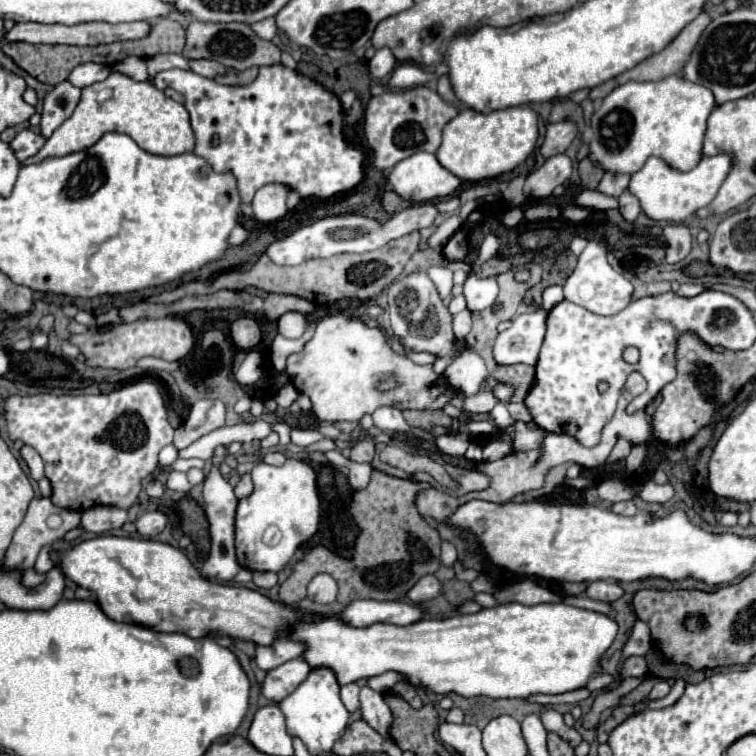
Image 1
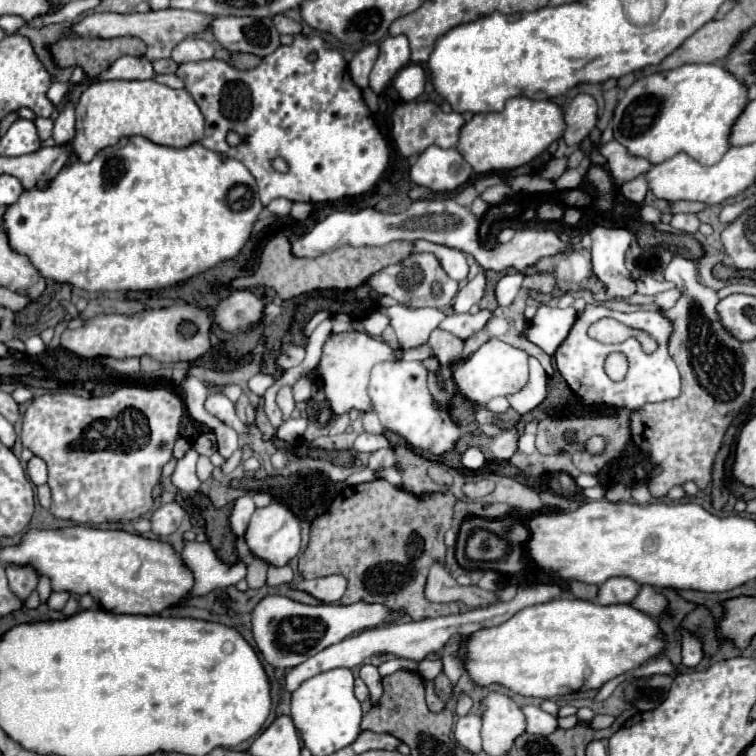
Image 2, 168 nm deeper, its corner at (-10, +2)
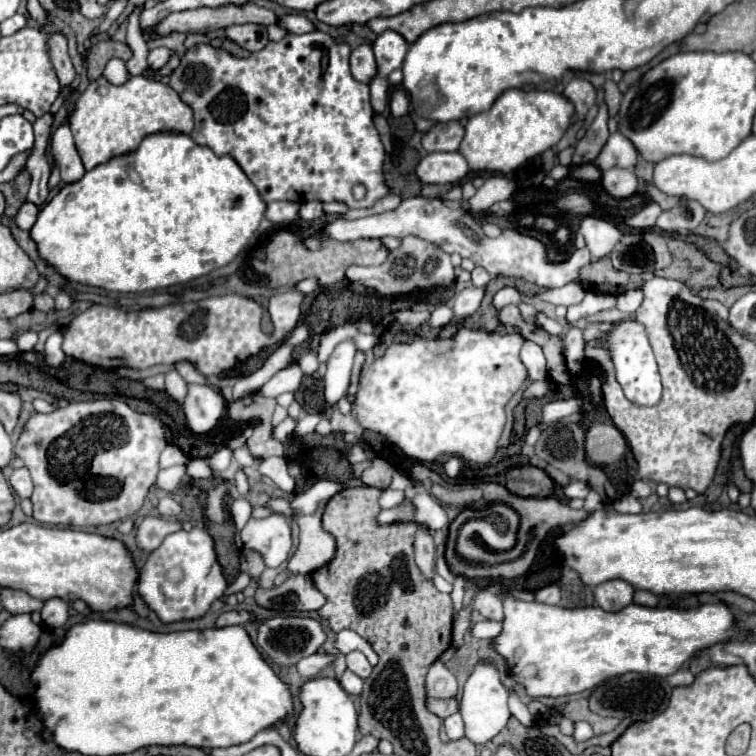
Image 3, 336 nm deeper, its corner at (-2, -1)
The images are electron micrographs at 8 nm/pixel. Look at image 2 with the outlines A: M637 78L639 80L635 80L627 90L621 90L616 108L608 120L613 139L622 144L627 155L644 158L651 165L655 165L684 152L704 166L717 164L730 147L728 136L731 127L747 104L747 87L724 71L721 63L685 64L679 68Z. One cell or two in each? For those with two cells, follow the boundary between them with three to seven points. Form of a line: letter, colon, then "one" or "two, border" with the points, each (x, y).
A: one

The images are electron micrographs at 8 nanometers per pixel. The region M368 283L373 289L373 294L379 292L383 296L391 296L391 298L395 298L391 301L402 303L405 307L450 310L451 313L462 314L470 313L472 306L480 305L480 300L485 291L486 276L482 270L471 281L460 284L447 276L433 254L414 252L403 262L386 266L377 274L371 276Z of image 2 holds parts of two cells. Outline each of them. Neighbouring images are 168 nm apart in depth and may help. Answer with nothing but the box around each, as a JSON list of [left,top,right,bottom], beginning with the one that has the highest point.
[[368,252,460,311],[450,270,486,314]]

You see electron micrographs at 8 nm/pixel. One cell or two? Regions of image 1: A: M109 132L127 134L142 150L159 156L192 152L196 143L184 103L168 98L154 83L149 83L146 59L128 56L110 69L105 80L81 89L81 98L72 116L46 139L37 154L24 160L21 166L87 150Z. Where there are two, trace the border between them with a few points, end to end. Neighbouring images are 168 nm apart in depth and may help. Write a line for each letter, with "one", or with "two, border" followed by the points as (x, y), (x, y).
A: two, border (113, 68), (134, 79), (147, 81)

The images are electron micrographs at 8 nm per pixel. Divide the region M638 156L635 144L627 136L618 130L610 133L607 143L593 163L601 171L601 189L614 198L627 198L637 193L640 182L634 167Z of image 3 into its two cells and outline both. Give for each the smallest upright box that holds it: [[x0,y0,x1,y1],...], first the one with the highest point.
[[593,130,638,172],[599,167,639,198]]

